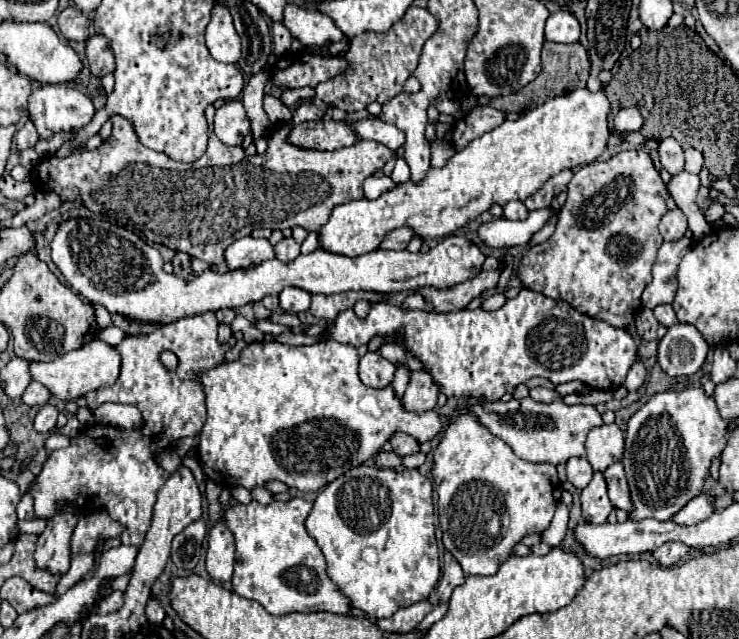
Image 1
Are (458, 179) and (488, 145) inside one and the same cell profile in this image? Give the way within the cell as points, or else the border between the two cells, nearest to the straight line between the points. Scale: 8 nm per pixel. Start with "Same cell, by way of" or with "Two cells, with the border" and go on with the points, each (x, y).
Same cell, by way of (476, 166)

